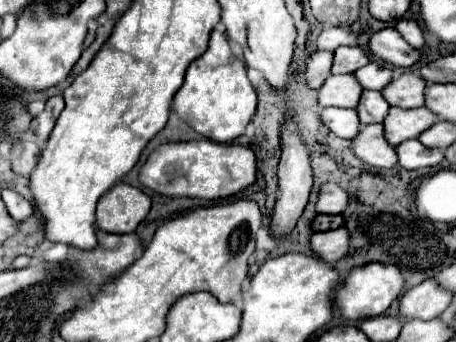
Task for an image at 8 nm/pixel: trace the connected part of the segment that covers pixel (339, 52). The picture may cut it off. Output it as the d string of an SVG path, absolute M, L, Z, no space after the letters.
M339 46L333 54L333 68L331 74L353 74L361 66L369 62L367 54L359 46Z

